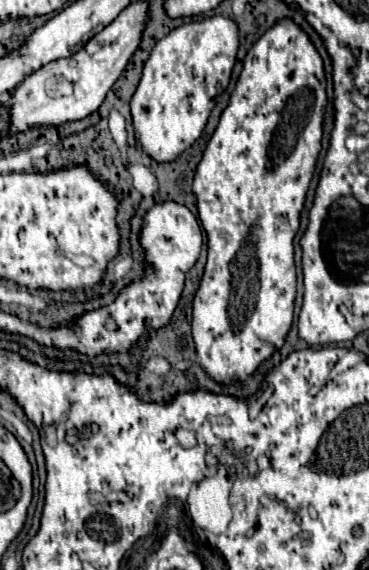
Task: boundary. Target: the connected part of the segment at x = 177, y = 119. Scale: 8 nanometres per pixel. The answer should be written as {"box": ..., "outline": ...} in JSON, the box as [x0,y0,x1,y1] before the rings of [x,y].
{"box":[130,16,238,162],"outline":[[[222,16],[182,24],[154,46],[130,100],[134,136],[154,162],[174,162],[200,138],[216,98],[230,82],[236,52],[238,28]]]}

